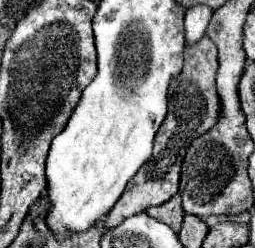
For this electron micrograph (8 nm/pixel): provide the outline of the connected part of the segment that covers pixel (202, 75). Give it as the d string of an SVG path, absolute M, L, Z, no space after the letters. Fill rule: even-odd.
M202 37L196 45L186 45L184 49L184 69L182 73L170 83L168 91L168 115L162 123L162 127L156 133L154 139L154 155L152 159L132 177L132 183L128 183L128 191L118 199L116 207L108 213L104 227L116 227L126 217L144 211L150 205L162 205L178 191L180 181L180 167L184 161L184 155L192 143L192 139L198 139L204 135L212 125L218 123L220 117L220 97L216 91L216 71L218 71L218 51L216 45Z

